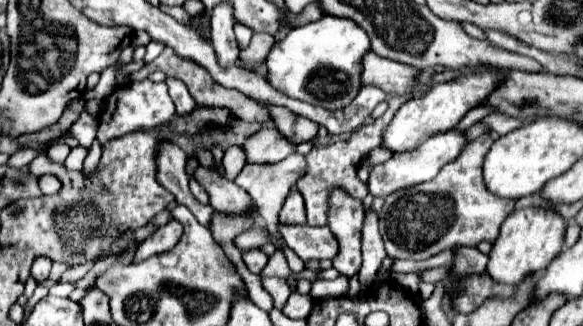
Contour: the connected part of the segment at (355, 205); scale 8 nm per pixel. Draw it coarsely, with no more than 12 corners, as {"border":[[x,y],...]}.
{"border":[[330,194],[332,260],[352,278],[362,266],[362,200]]}

